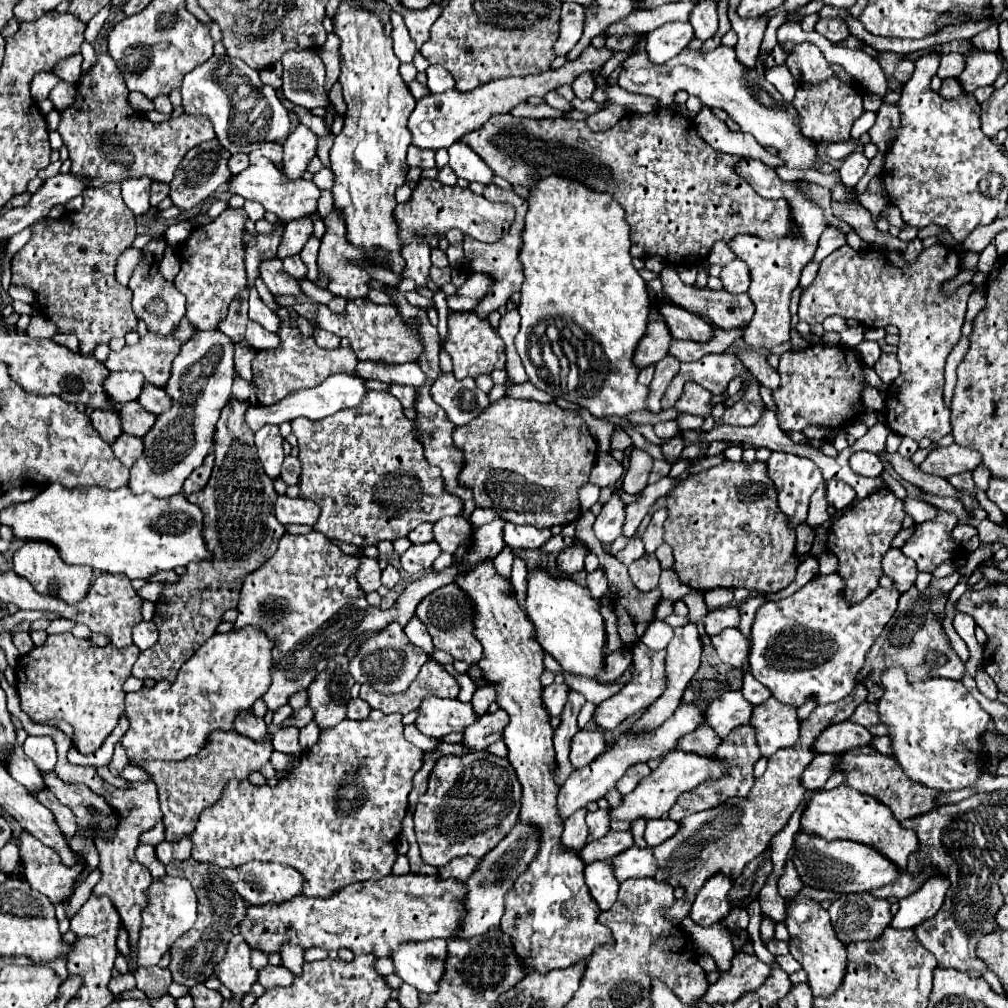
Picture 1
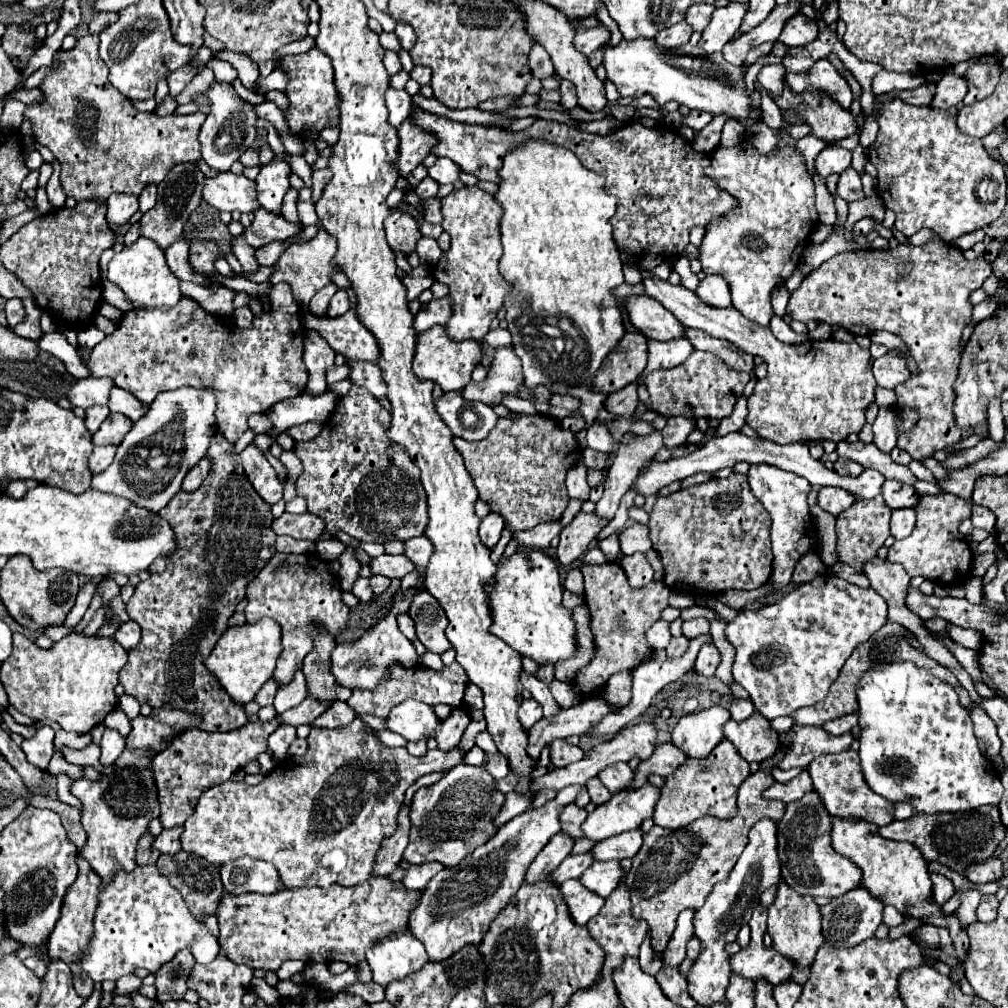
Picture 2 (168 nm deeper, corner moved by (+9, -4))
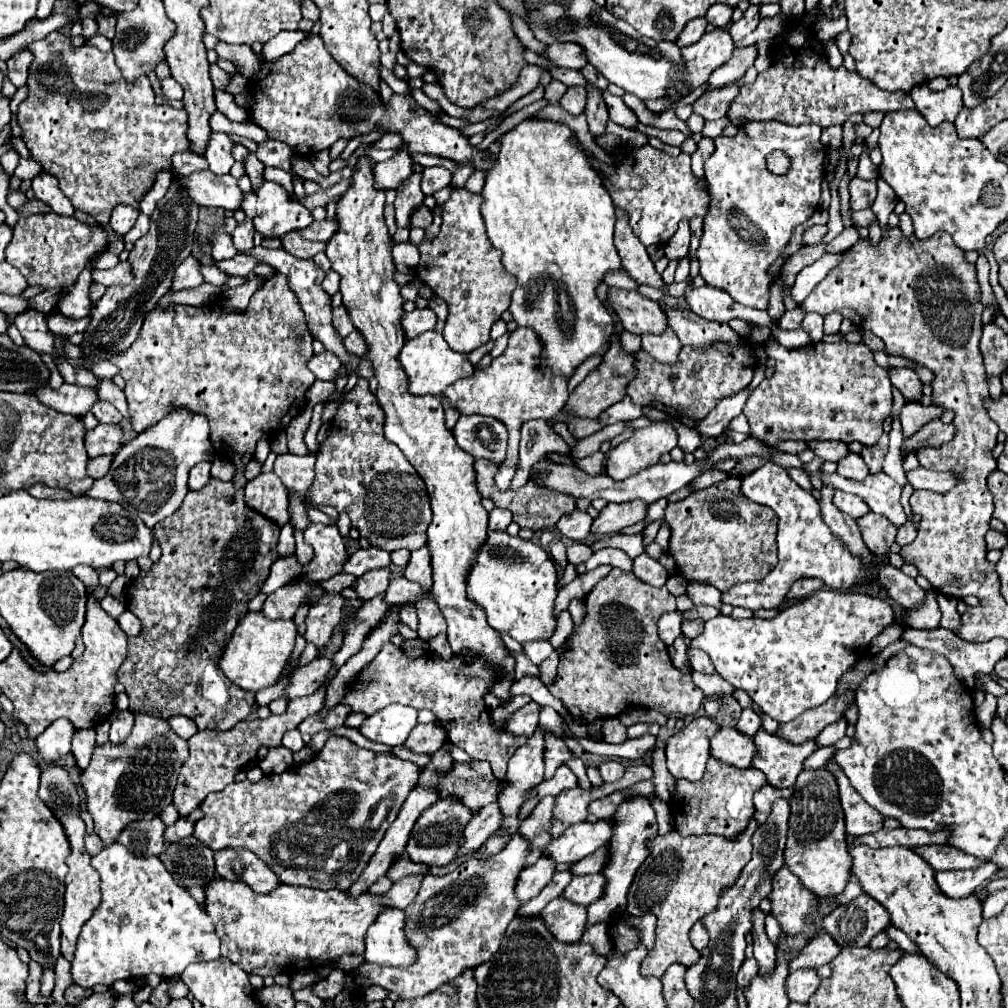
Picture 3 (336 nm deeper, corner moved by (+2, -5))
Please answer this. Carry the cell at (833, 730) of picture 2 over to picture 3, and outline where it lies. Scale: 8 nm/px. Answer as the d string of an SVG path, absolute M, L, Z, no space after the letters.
M842 718L842 720L830 724L828 728L824 728L824 732L820 732L820 736L816 736L818 746L834 746L840 738L846 736L846 726L848 726L848 722L846 722L846 718Z

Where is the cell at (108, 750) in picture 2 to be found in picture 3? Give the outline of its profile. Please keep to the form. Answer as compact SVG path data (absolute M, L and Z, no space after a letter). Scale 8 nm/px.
M118 712L118 716L110 718L110 742L112 744L122 744L130 736L132 724L134 724L134 714L132 712Z

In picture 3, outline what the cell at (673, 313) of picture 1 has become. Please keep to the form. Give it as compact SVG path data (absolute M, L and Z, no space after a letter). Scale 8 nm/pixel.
M614 288L608 292L608 300L622 320L622 326L632 334L662 334L668 328L662 306L634 290Z

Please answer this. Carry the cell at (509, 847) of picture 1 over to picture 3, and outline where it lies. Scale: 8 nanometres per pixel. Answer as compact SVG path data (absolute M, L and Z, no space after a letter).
M516 832L510 836L508 844L498 854L490 856L488 860L470 858L446 876L432 876L432 874L426 876L422 880L422 888L420 888L416 900L404 910L406 912L406 936L408 936L408 940L412 940L412 946L418 950L416 964L408 970L402 970L402 968L376 968L374 964L364 962L346 976L346 980L348 980L346 988L352 988L352 978L354 978L354 984L358 990L378 984L386 990L396 992L400 998L416 998L416 996L424 996L424 994L436 990L440 984L446 984L452 978L456 978L464 968L476 968L484 960L490 960L502 942L508 922L516 916L518 908L522 906L522 902L514 894L514 888L516 888L516 880L518 880L520 872L524 870L528 854L530 854L530 842L522 834Z

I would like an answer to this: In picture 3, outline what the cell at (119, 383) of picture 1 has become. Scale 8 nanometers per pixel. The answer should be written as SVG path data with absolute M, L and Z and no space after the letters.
M62 384L58 390L54 388L40 388L36 392L40 402L64 412L64 414L76 414L84 416L90 412L90 408L100 400L98 388L84 388L78 384Z

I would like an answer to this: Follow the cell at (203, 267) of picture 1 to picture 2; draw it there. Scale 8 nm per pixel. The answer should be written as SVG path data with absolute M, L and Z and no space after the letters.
M193 241L189 251L189 261L195 271L203 275L211 275L215 271L213 261L219 257L219 245L213 241Z

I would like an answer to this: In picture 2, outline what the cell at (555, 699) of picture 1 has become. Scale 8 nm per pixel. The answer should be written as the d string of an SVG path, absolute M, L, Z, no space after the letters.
M525 699L519 707L517 717L521 719L521 727L525 727L525 731L529 731L543 717L543 709L535 699Z

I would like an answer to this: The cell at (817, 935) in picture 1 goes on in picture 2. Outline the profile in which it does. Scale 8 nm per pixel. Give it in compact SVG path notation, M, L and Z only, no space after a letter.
M785 881L777 885L777 897L769 907L769 935L773 939L773 947L795 961L797 969L807 969L811 967L817 949L823 945L823 935L821 935L821 913L813 897L803 897L797 895L793 889L787 887Z

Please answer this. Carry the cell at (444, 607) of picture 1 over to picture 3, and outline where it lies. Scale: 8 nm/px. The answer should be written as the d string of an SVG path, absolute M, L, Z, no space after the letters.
M422 598L416 602L416 612L418 612L418 636L424 642L430 642L438 634L446 632L446 620L438 608L438 604L432 598Z

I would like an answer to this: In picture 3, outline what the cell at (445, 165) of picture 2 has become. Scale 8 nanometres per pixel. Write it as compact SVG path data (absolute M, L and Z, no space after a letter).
M432 166L432 168L424 168L424 180L422 180L422 188L424 194L434 194L446 186L450 186L452 180L452 172L442 168L442 166Z

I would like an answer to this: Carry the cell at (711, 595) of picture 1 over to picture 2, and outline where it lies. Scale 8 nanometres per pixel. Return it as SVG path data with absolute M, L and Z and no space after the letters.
M703 645L699 655L697 655L697 661L695 661L695 673L711 677L715 673L717 665L719 665L719 651L717 651L717 647L715 645Z

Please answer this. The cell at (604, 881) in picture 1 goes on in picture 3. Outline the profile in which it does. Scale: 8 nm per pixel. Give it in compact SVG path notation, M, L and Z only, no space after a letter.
M564 896L554 898L544 910L544 920L548 920L548 928L558 940L578 942L588 922L588 906L576 904Z

